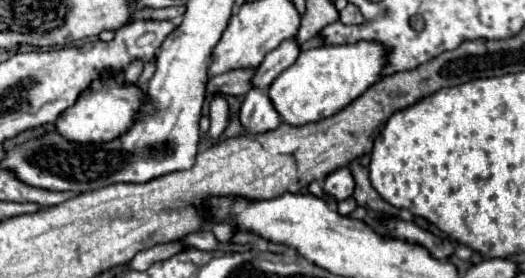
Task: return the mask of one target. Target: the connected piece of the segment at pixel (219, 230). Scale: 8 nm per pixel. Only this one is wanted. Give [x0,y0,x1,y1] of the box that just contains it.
[212,223,234,242]

